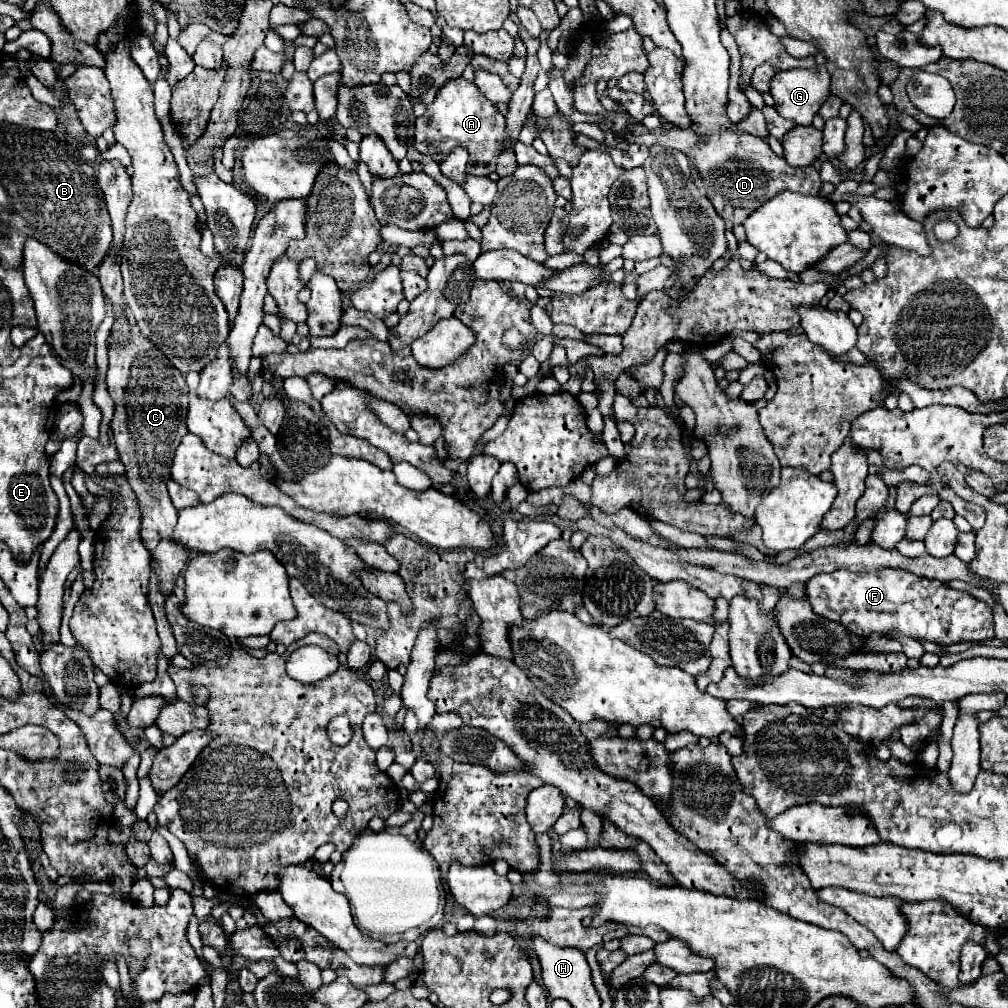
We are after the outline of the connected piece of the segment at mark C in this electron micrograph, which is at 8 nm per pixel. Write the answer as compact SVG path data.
M122 316L114 324L114 332L130 332L134 340L128 344L114 344L110 350L108 364L108 394L116 402L116 412L110 422L114 432L114 444L120 454L120 462L126 468L126 478L140 502L142 510L142 526L140 540L158 562L158 590L164 598L174 592L176 578L184 570L188 562L188 550L178 544L174 536L174 526L178 518L178 510L174 508L166 484L170 480L170 464L174 460L174 452L186 428L186 412L188 412L188 386L184 374L178 372L168 360L158 354L158 348L146 340L136 326Z

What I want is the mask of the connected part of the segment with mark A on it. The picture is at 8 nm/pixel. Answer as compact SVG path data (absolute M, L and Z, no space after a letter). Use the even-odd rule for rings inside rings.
M456 78L448 80L436 94L426 114L416 118L414 146L438 164L442 164L454 148L462 146L468 150L466 172L472 176L490 176L496 170L496 158L502 152L504 130L504 116L494 108L490 100L486 100L486 96L482 96L478 86L464 78Z

